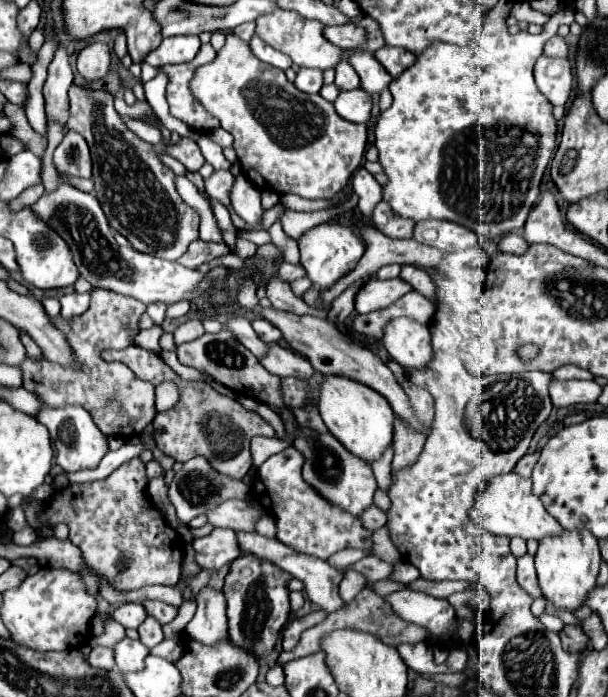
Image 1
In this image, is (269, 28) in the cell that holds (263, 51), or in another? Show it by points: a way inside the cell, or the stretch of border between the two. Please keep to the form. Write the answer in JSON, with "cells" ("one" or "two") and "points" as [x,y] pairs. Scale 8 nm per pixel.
{"cells":"two","points":[[255,34],[260,36],[274,49],[290,57],[293,63]]}

